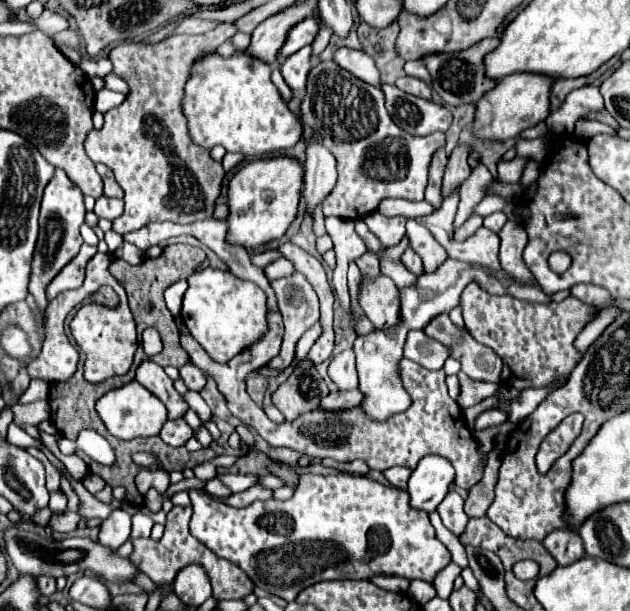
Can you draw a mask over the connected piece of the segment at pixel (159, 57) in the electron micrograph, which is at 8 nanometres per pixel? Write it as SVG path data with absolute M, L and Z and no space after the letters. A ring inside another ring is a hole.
M220 23L216 29L202 35L174 35L156 45L142 43L122 43L114 47L108 55L112 61L112 73L126 79L130 93L124 103L116 109L110 109L104 115L104 127L92 129L84 141L86 155L94 163L104 163L112 169L118 185L124 189L124 213L114 221L114 231L124 235L136 229L142 229L150 221L174 221L174 223L194 223L212 217L214 201L220 195L220 185L224 179L224 169L218 161L212 159L210 151L198 147L188 133L186 115L182 115L182 95L186 79L190 77L192 65L208 55L236 33L232 23Z

